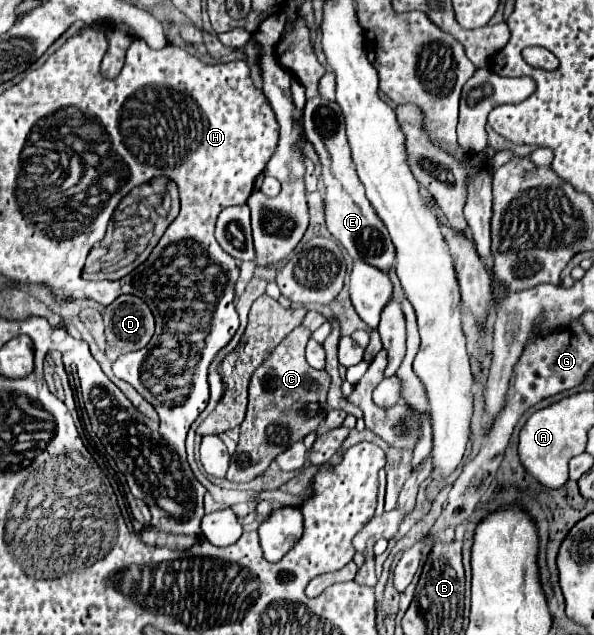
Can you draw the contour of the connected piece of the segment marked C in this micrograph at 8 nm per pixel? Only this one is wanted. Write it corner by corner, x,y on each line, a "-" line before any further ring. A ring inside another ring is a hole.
299,325
295,327
271,353
271,359
253,373
249,383
249,407
247,417
241,423
241,439
235,453
231,455
231,465
227,479
233,483
249,483
261,475
269,463
283,453
287,447
309,435
327,415
327,371
317,371
305,361
305,345
311,333

